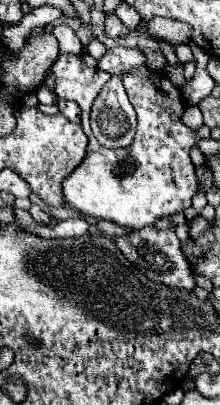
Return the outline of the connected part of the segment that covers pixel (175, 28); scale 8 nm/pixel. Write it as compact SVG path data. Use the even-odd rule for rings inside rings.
M161 17L143 21L137 29L145 31L149 37L157 35L157 37L161 37L165 41L184 44L189 44L189 35L192 33L191 27L186 23L179 23L177 20Z

